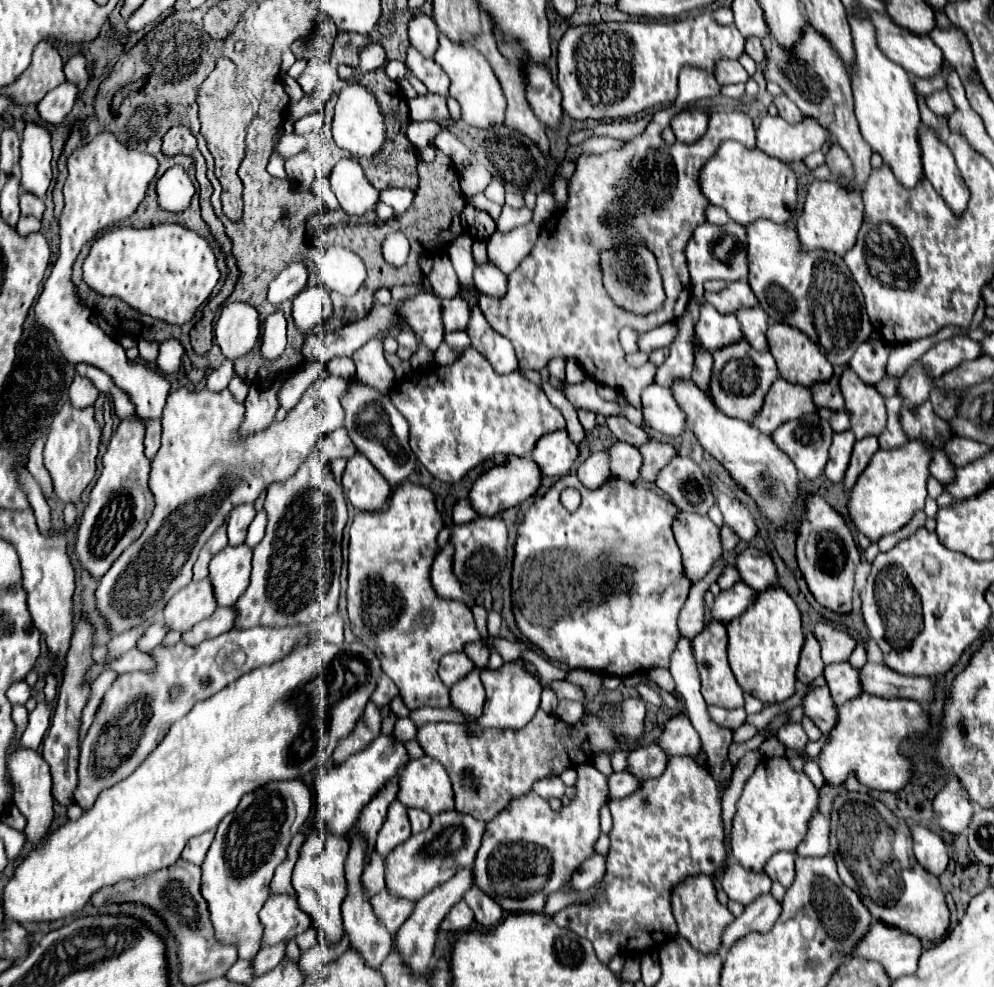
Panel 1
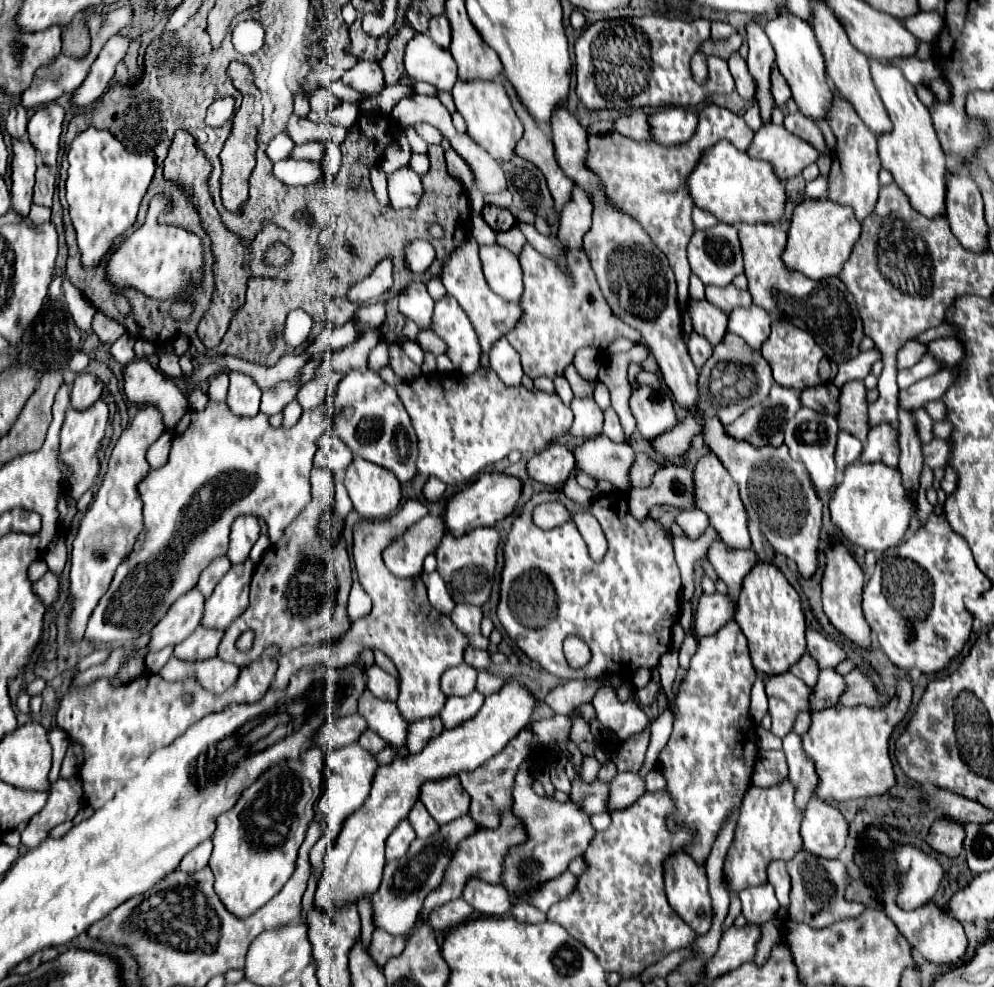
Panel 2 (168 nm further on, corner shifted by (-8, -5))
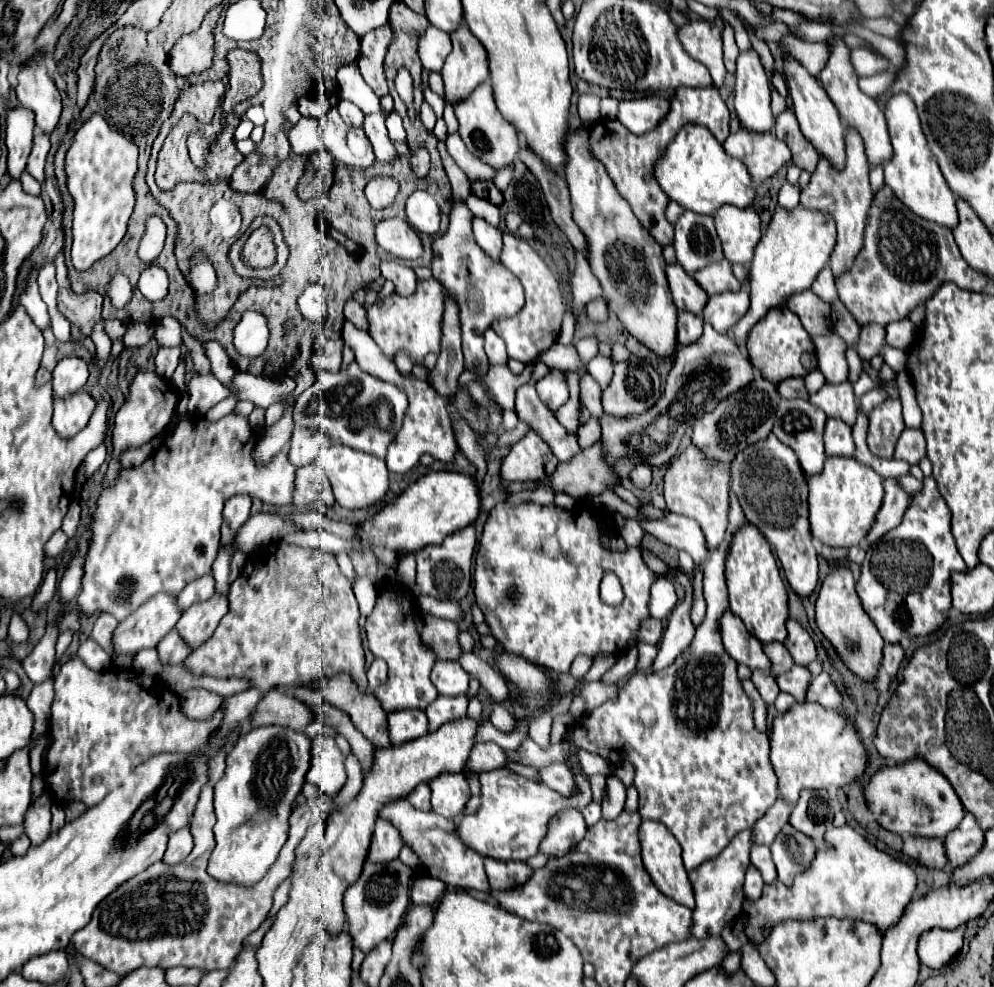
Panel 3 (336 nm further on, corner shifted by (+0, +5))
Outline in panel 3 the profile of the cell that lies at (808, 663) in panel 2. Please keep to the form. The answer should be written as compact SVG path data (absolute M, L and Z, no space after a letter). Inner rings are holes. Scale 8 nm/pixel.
M764 643L762 645L764 653L768 655L770 659L770 669L772 669L772 675L780 675L784 671L788 671L788 667L792 667L792 657L788 655L788 651L784 651L784 645L782 643Z

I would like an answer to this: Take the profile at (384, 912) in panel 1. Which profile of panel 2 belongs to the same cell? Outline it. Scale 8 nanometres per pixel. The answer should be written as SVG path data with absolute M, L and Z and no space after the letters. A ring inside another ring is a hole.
M376 929L370 943L370 953L378 965L384 965L390 957L400 955L406 947L406 935L390 935L384 929Z

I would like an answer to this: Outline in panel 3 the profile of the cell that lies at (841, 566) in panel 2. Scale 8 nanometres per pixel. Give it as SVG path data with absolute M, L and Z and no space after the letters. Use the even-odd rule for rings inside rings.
M836 567L824 579L816 599L816 625L822 631L822 635L830 641L830 645L834 647L834 651L838 653L838 657L842 659L842 663L850 673L864 679L866 683L876 679L882 661L884 641L878 629L874 627L872 619L868 617L868 613L862 609L862 603L854 589L854 577L850 569Z

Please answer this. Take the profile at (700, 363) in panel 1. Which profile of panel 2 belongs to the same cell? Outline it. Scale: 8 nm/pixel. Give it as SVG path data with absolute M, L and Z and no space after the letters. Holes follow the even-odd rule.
M692 333L690 341L688 341L688 351L690 351L690 357L692 357L696 369L702 369L704 363L712 357L712 345L698 333Z

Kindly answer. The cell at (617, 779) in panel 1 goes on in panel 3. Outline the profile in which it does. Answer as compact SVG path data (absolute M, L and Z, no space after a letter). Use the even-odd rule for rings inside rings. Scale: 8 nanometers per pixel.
M550 763L550 765L538 767L536 775L550 789L562 791L562 795L568 795L568 791L572 791L572 775L568 775L568 769L564 767L564 763Z

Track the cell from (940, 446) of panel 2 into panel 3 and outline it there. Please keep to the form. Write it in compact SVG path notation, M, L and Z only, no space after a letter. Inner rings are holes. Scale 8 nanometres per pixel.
M904 429L896 441L894 459L902 459L910 465L916 465L922 457L926 457L924 435L920 435L920 429Z

